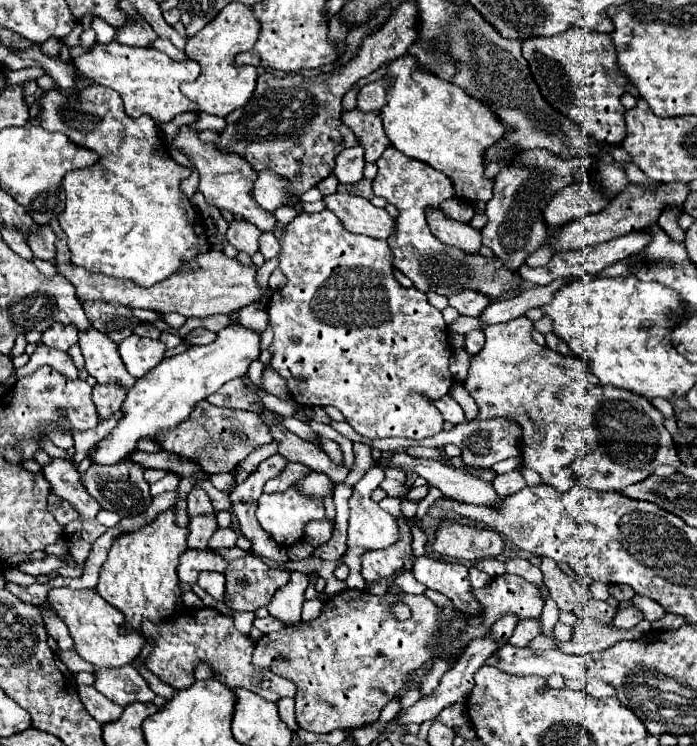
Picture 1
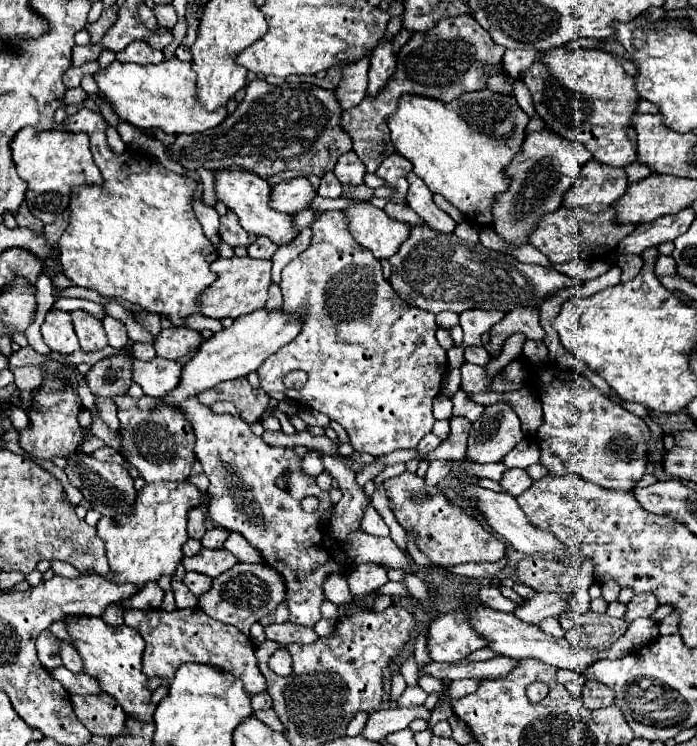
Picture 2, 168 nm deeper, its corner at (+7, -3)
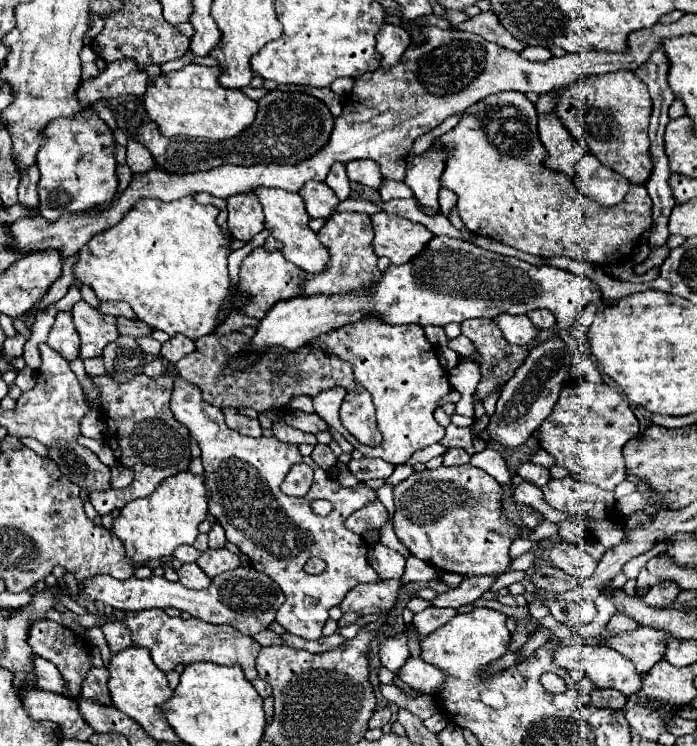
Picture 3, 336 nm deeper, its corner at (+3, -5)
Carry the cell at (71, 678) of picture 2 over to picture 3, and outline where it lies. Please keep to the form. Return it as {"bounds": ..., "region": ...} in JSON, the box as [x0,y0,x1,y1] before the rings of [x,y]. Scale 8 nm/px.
{"bounds":[32,655,64,693],"region":[[[34,655],[32,661],[36,669],[36,683],[40,685],[40,689],[48,689],[52,693],[64,693],[64,679],[60,677],[58,669],[50,661],[38,655]]]}

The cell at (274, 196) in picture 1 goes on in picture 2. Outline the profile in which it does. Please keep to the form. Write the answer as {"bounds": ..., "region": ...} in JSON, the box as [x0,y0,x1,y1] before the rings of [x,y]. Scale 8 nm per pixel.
{"bounds":[270,177,314,213],"region":[[[294,177],[270,187],[270,207],[282,213],[302,211],[314,197],[314,189],[306,177]]]}

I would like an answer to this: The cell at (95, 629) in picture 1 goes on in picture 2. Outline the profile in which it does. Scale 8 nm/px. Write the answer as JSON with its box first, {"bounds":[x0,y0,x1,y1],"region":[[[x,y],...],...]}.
{"bounds":[64,615,156,721],"region":[[[68,615],[64,623],[78,655],[84,661],[84,671],[88,671],[88,675],[98,677],[102,691],[112,695],[130,717],[140,721],[152,721],[156,705],[150,701],[152,693],[146,689],[148,679],[142,675],[144,639],[140,637],[140,633],[128,625],[126,629],[108,627],[102,617]]]}

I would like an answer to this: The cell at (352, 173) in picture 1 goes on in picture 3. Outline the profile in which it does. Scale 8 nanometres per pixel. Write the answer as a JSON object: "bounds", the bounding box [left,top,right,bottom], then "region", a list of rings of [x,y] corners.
{"bounds":[346,159,384,189],"region":[[[360,159],[360,161],[350,161],[346,163],[348,177],[350,181],[358,181],[362,185],[368,185],[372,189],[380,189],[384,177],[380,173],[380,167],[372,159]]]}

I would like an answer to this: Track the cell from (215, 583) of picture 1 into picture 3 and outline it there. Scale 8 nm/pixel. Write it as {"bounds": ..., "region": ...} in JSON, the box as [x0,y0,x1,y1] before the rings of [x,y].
{"bounds":[178,563,210,589],"region":[[[184,563],[178,569],[178,577],[180,577],[180,583],[190,589],[204,589],[210,583],[210,577],[196,563]]]}

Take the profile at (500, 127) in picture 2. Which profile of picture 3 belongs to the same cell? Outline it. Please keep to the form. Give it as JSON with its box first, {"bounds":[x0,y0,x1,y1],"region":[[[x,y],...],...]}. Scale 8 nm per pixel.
{"bounds":[434,91,652,265],"region":[[[504,91],[484,101],[472,105],[464,111],[460,123],[434,141],[436,147],[452,149],[446,169],[440,177],[442,185],[458,195],[460,219],[468,231],[480,237],[490,237],[498,243],[510,245],[524,253],[536,257],[570,257],[576,261],[586,261],[594,265],[612,265],[620,257],[628,259],[632,249],[638,245],[642,233],[652,227],[652,199],[644,185],[630,185],[624,201],[614,207],[602,207],[588,195],[576,189],[576,179],[564,173],[552,171],[544,165],[546,149],[536,133],[534,105],[524,97],[524,93]]]}

